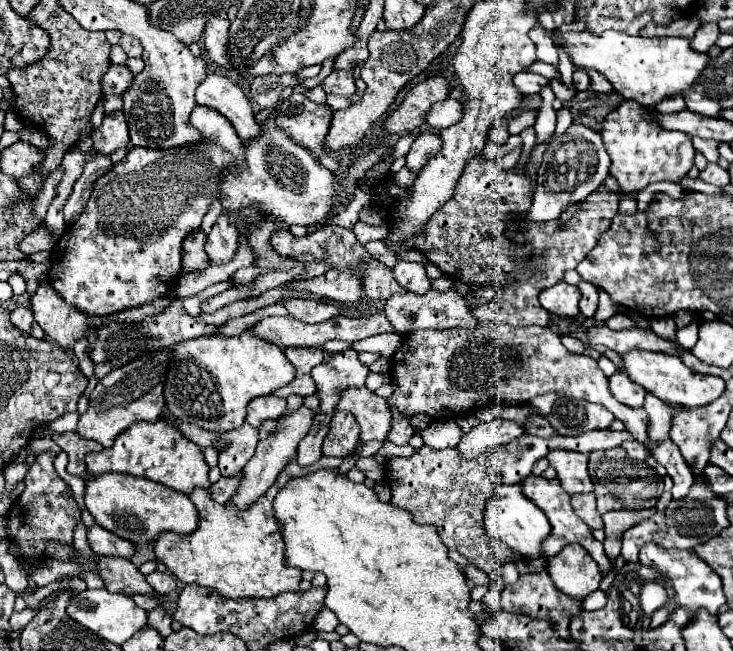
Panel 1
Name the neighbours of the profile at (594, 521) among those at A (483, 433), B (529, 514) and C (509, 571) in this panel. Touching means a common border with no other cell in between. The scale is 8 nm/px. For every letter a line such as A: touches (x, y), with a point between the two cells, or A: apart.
A: apart
B: apart
C: apart

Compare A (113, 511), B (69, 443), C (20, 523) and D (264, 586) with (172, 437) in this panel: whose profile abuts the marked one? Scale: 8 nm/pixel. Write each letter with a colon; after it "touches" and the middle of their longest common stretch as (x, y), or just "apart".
A: touches (143, 478)
B: touches (85, 461)
C: apart
D: touches (199, 488)

